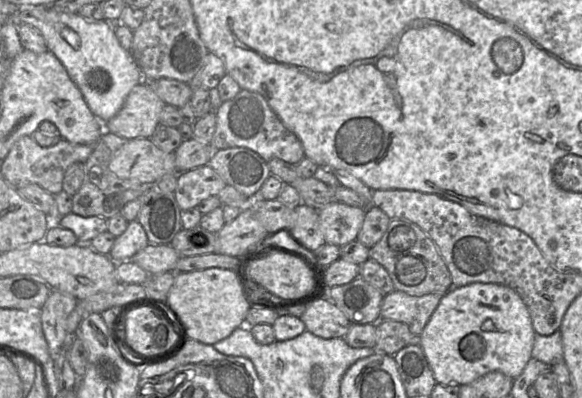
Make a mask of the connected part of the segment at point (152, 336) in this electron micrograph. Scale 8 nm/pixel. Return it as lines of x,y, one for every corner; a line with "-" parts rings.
140,307
126,316
125,339
134,350
151,355
174,346
179,333
160,311

